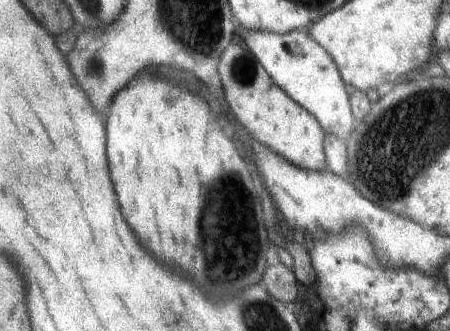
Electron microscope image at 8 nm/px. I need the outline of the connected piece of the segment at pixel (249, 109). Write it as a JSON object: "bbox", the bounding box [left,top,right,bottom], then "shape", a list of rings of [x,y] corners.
{"bbox":[220,43,328,171],"shape":[[[244,43],[229,45],[220,60],[220,73],[232,112],[247,131],[297,166],[318,171],[328,169],[327,132],[320,119],[273,80],[251,49]]]}

